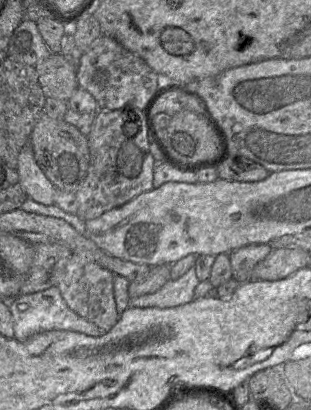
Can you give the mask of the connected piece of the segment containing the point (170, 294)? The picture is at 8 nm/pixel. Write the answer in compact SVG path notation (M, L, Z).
M191 268L180 278L168 280L154 293L129 299L129 307L173 308L190 303L195 299L194 290L199 283L195 269Z

